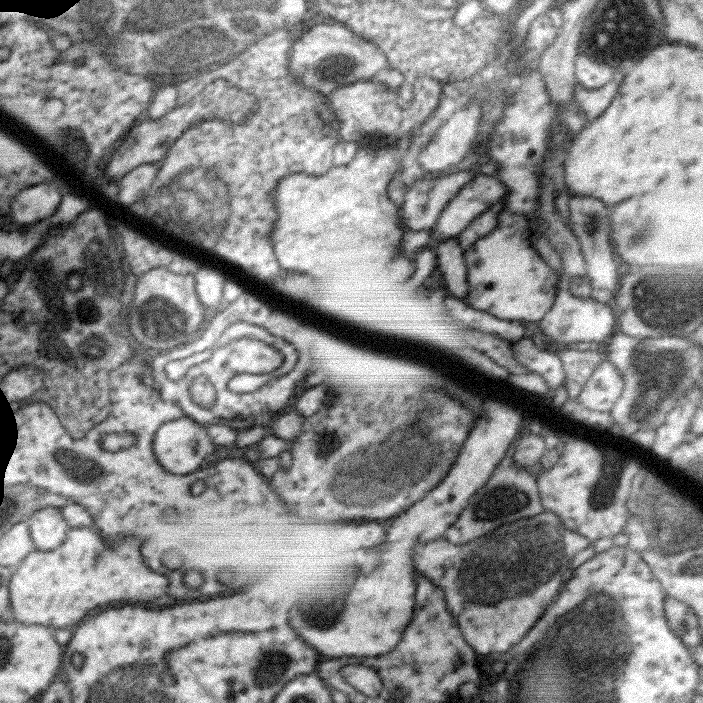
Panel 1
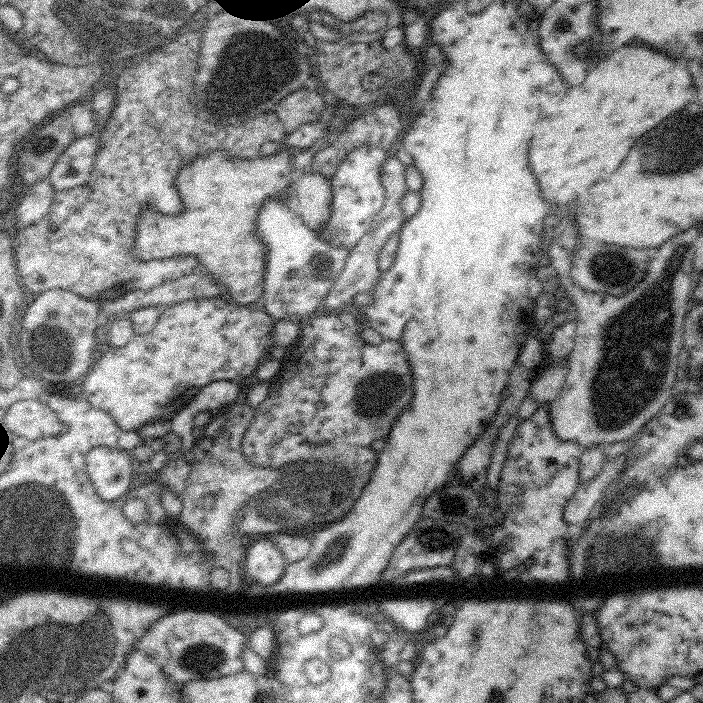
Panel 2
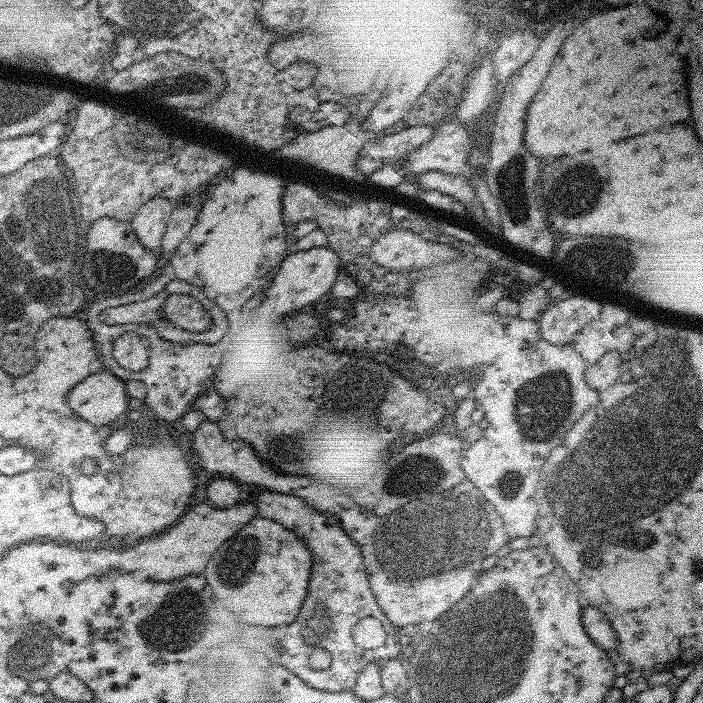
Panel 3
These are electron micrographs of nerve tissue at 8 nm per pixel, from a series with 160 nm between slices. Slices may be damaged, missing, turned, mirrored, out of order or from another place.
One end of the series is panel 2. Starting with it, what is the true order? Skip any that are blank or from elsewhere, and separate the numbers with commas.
2, 1, 3

